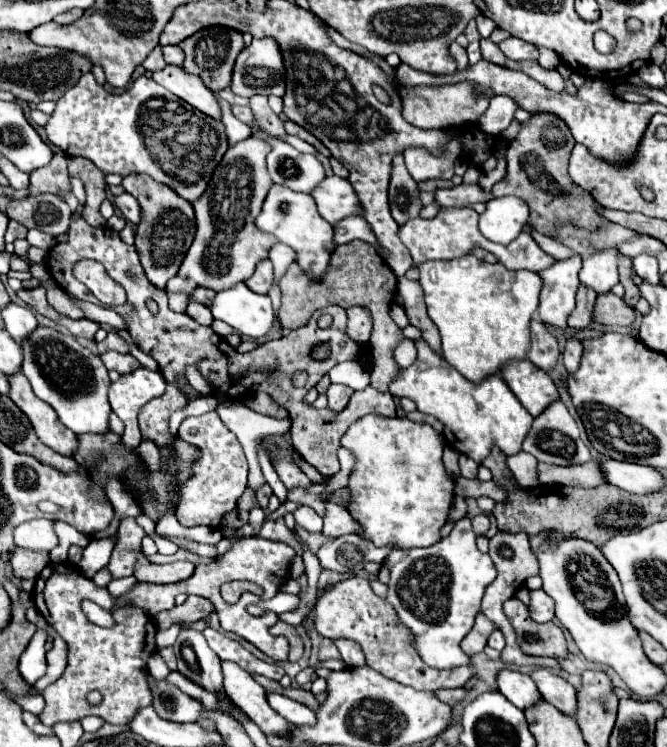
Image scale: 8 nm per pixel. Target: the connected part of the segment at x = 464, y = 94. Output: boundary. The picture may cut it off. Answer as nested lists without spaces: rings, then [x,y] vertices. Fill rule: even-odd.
[[[372,58],[388,76],[394,78],[394,82],[400,88],[400,96],[404,102],[404,118],[418,126],[418,128],[458,128],[466,124],[474,124],[480,114],[488,108],[490,98],[484,98],[484,94],[476,94],[476,86],[472,82],[458,82],[458,84],[448,84],[448,86],[404,86],[396,78],[396,70],[388,66],[384,60]]]

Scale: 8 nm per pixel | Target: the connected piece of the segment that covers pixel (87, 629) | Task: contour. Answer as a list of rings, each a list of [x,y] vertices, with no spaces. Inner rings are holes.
[[[62,562],[58,566],[46,566],[39,578],[38,583],[35,583],[35,586],[38,584],[38,611],[40,610],[40,614],[68,644],[68,666],[64,674],[42,692],[46,708],[40,714],[40,722],[44,726],[54,726],[56,722],[74,722],[94,714],[110,724],[128,724],[136,710],[152,704],[146,668],[148,658],[156,652],[156,626],[152,618],[132,604],[116,606],[120,598],[114,598],[108,588],[96,586],[90,578],[86,578],[76,566],[68,562]],[[40,582],[44,602],[40,602]],[[82,600],[92,600],[104,610],[110,610],[114,614],[116,626],[100,628],[96,624],[90,624],[80,608]],[[92,690],[98,690],[102,694],[102,702],[96,706],[86,700]]]

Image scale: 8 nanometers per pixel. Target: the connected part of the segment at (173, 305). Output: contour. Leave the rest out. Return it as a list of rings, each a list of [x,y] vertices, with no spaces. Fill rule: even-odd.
[[[168,294],[168,300],[170,300],[170,310],[174,312],[186,312],[186,306],[188,306],[188,298],[184,294]]]

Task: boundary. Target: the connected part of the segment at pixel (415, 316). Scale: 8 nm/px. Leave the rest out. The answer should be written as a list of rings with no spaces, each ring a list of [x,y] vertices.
[[[400,278],[398,280],[398,294],[404,298],[404,310],[408,312],[410,322],[422,330],[422,338],[428,340],[430,348],[440,354],[440,334],[438,334],[434,322],[426,314],[422,286],[418,282],[408,280],[408,278]]]

